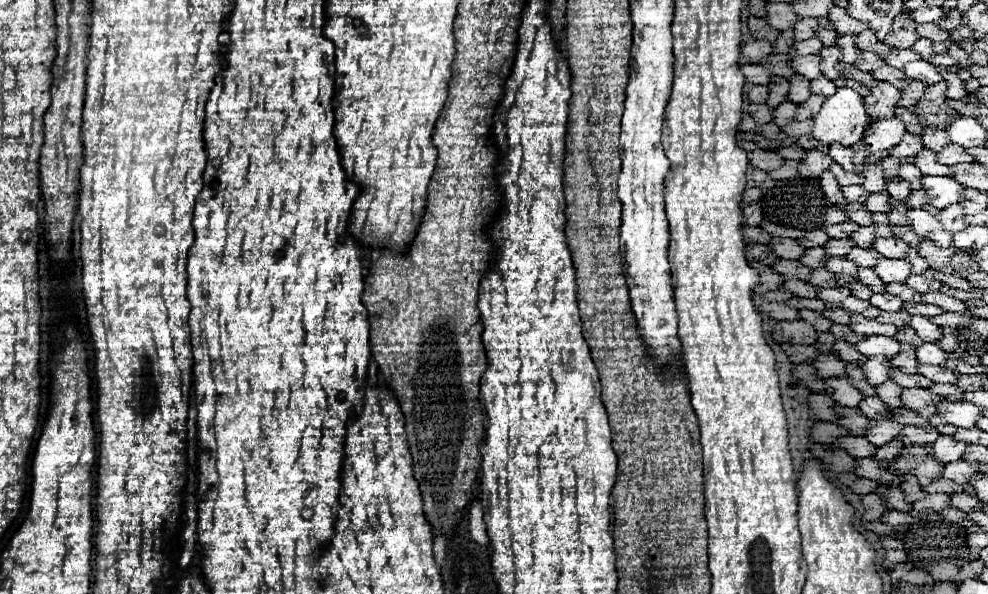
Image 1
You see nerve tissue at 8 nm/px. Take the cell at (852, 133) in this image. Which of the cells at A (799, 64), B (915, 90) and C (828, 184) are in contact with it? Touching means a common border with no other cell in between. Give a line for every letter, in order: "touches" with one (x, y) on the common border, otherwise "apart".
A: apart
B: apart
C: apart

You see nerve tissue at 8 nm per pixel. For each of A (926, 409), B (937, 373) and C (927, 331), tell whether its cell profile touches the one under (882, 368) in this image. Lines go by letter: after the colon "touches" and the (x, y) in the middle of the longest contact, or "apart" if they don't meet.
A: apart
B: apart
C: apart

